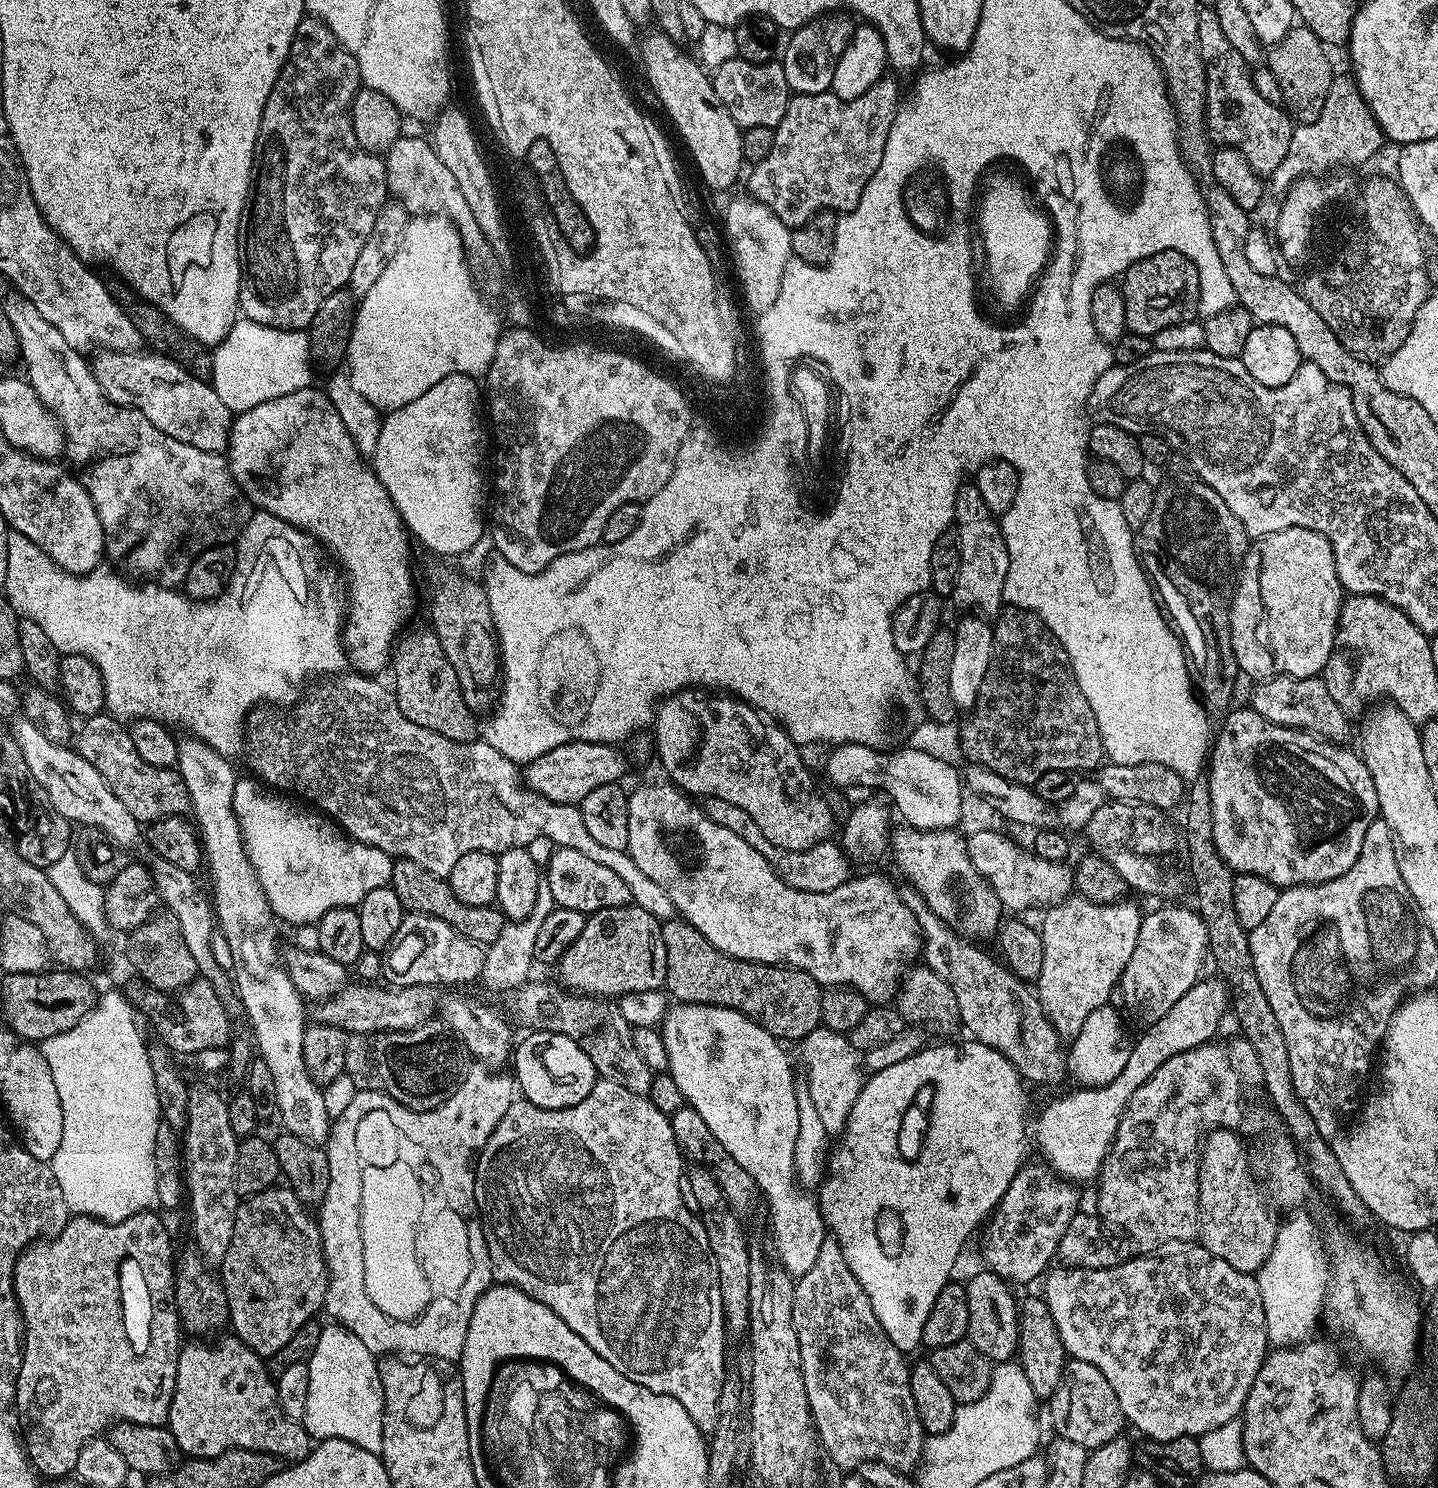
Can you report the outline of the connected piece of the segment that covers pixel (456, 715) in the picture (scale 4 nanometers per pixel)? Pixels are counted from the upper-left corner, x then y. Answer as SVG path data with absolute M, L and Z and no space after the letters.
M424 628L409 636L401 635L394 645L390 672L396 675L394 691L398 710L402 710L402 714L406 714L410 722L418 722L418 726L426 726L426 730L434 730L434 734L442 734L442 738L471 744L478 736L477 713L466 702L460 689L458 674L454 674L454 666L450 666L444 656L440 639L435 632Z

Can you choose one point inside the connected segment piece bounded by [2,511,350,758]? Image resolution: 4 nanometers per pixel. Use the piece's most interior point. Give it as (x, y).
(163, 656)

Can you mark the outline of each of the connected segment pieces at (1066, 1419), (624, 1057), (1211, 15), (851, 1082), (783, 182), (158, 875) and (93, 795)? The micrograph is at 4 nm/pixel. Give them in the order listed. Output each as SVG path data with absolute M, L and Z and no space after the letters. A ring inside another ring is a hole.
M1069 1359L1064 1369L1064 1380L1066 1388L1068 1384L1068 1397L1064 1400L1064 1413L1056 1424L1060 1431L1057 1433L1089 1450L1117 1439L1123 1433L1120 1431L1126 1428L1126 1421L1110 1382L1106 1382L1106 1374L1096 1366L1090 1366L1090 1362Z
M529 979L515 989L512 1008L516 1016L525 1024L525 1029L541 1032L561 1032L566 1034L594 1062L597 1077L618 1082L626 1090L640 1096L651 1093L654 1072L648 1068L635 1046L633 1027L622 1018L619 1007L604 998L581 996L559 983L547 984L544 980ZM516 996L516 997L514 997Z
M1215 7L1200 8L1198 14L1198 50L1202 50L1202 62L1206 70L1206 110L1204 127L1213 145L1238 150L1254 166L1254 170L1270 178L1274 170L1286 158L1294 121L1281 105L1268 102L1254 88L1250 66L1230 46L1226 39Z
M823 1026L806 1034L799 1041L798 1048L800 1060L804 1063L802 1076L808 1081L810 1102L814 1102L818 1118L822 1118L825 1137L839 1137L850 1118L850 1110L854 1110L854 1102L858 1102L858 1094L866 1079L865 1057L852 1045L845 1033Z
M880 80L873 88L865 87L863 91L861 91L860 96L853 100L838 98L831 90L823 92L822 94L793 95L789 105L786 106L786 112L780 124L775 128L774 147L770 149L769 156L762 158L762 162L751 165L750 171L747 173L747 191L758 202L765 204L774 214L778 214L778 218L782 218L784 225L791 229L802 226L815 212L835 210L837 213L843 214L854 210L854 206L858 206L858 198L862 198L862 192L866 190L870 178L874 178L874 170L878 170L878 166L882 166L882 150L886 146L886 138L890 138L890 126L894 126L896 109L900 107L901 103L902 95L900 96L900 88L892 80Z
M155 857L153 861L151 861L149 868L155 880L156 892L159 894L160 901L167 908L167 911L178 918L179 925L182 926L182 936L186 940L187 949L190 950L190 954L194 957L199 975L214 986L225 1002L229 1001L231 994L232 997L234 994L234 982L229 971L219 964L213 948L216 923L211 899L209 897L208 899L206 898L196 882L197 877L193 873L179 869L174 863L160 857Z
M23 716L11 721L10 727L26 759L33 783L43 792L47 803L56 812L62 814L69 823L96 827L93 829L100 831L119 848L133 850L132 848L145 847L146 838L141 821L134 818L134 814L119 801L92 763L87 762L75 749L67 745L51 744L45 735L39 733L38 728Z

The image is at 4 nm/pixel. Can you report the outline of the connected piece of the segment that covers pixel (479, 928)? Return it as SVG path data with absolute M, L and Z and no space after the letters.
M397 859L392 866L391 888L394 894L398 894L398 902L402 902L405 913L421 912L430 914L434 918L442 918L458 934L470 938L476 944L489 946L499 936L505 935L506 921L503 912L495 906L466 906L458 902L458 894L448 885L447 879L443 876L430 874L426 866L418 866L418 862Z

